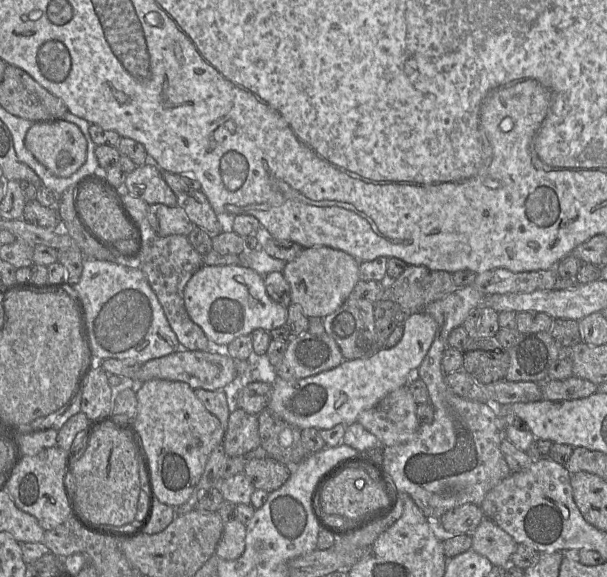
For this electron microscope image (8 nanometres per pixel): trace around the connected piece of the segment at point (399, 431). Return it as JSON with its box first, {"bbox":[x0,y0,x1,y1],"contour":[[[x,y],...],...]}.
{"bbox":[355,385,421,447],"contour":[[[406,385],[389,393],[375,406],[362,411],[355,423],[360,423],[374,434],[383,447],[403,444],[411,440],[421,426],[417,416],[417,405]]]}

